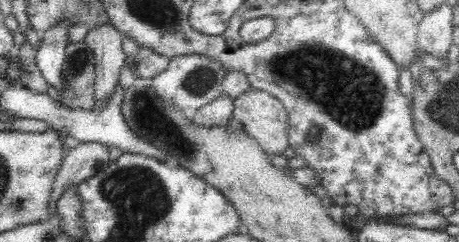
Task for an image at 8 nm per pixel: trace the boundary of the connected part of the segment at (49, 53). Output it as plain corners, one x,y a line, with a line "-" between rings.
62,22
41,35
41,43
35,55
35,62
49,86
62,94
65,91
63,81
64,48
68,42
68,28
71,24

